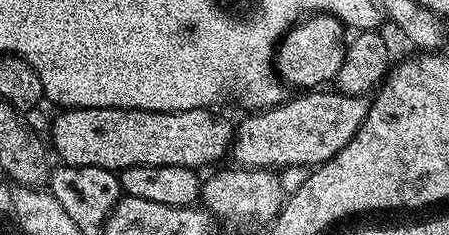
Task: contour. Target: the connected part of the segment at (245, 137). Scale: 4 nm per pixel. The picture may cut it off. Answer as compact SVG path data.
M305 91L300 94L302 97L293 97L290 101L283 102L282 105L273 103L260 111L253 111L245 115L249 117L242 119L241 126L239 124L236 126L233 135L231 157L237 160L234 162L243 169L280 171L292 165L316 167L323 164L324 161L332 159L339 151L343 151L343 147L347 147L347 143L351 143L355 131L359 131L359 127L363 127L363 119L367 119L370 98L365 95L360 97L347 95L340 91L321 92L325 91Z

